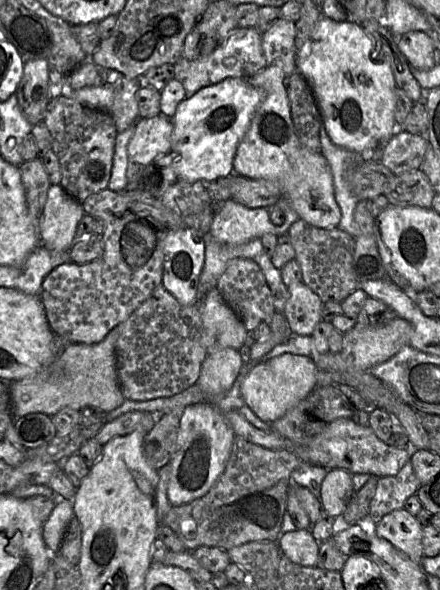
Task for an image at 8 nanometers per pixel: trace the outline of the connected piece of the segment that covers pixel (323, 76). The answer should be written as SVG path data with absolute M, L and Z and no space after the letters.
M322 16L310 39L297 56L297 69L304 76L316 99L321 121L332 142L363 155L364 160L377 158L378 151L397 132L395 120L397 85L387 54L381 53L379 43L352 19L343 22Z

